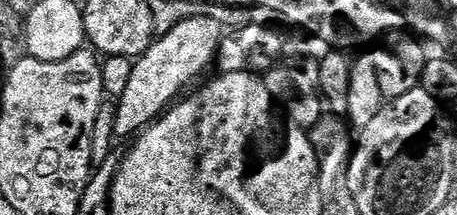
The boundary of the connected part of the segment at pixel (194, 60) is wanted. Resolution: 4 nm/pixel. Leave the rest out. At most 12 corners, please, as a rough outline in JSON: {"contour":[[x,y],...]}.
{"contour":[[180,21],[135,58],[116,136],[148,128],[216,61],[225,30]]}

